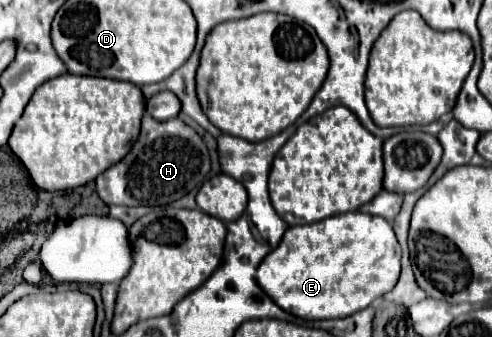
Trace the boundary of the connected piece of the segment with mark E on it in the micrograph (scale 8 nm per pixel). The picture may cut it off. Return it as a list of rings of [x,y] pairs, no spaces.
[[[360,211],[334,215],[310,225],[288,227],[280,245],[270,251],[256,271],[256,281],[260,287],[272,297],[276,305],[284,311],[294,313],[302,319],[318,321],[318,319],[340,319],[348,317],[360,309],[366,309],[376,297],[386,295],[394,289],[400,279],[400,259],[402,249],[396,241],[396,233],[384,217],[372,217]]]

